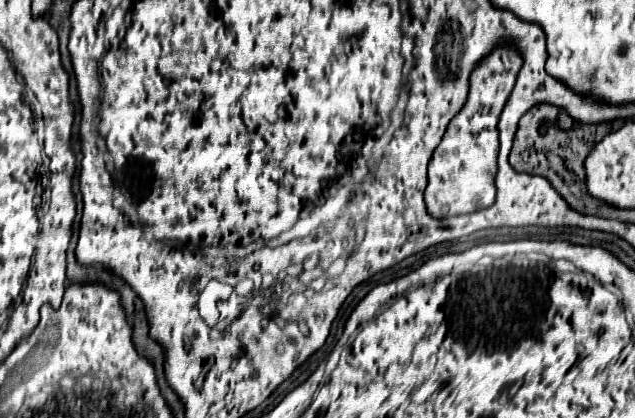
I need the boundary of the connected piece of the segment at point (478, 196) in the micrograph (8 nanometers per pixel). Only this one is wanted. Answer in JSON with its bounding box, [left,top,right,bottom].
[425,45,521,219]

